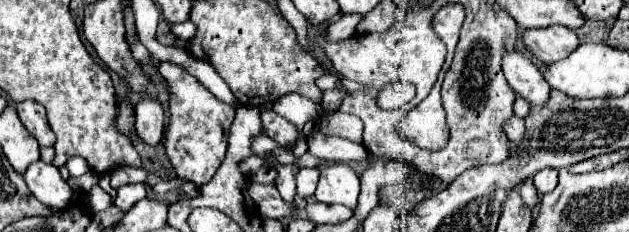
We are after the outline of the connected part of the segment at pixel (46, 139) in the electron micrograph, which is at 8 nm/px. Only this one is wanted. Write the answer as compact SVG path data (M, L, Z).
M32 100L20 102L16 108L18 108L18 116L20 116L22 124L38 140L38 144L52 146L56 138L54 138L54 132L46 120L46 110L38 102L32 102Z

